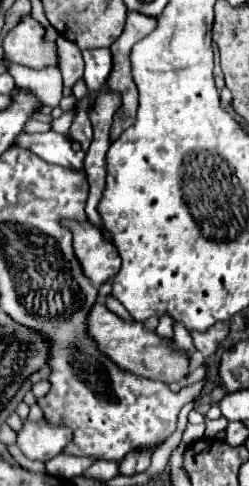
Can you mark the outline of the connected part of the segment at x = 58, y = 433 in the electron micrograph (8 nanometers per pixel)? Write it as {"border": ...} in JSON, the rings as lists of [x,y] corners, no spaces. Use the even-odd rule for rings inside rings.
{"border":[[[25,418],[23,428],[17,432],[17,444],[31,460],[51,460],[61,454],[71,440],[71,428],[65,424],[51,424],[45,418],[37,422]]]}

